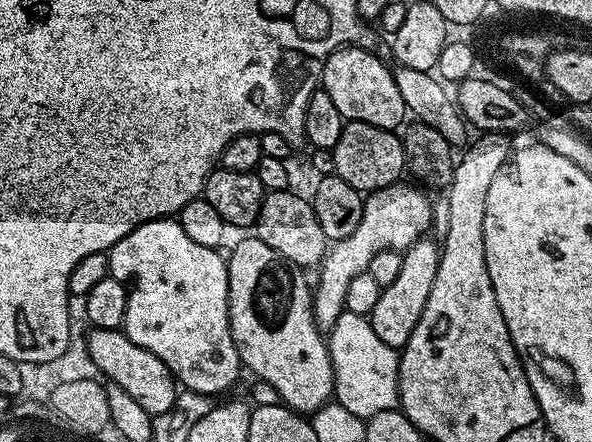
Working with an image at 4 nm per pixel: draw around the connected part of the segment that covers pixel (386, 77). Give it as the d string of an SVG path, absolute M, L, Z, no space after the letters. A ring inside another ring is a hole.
M344 46L335 49L323 64L322 91L333 98L344 121L368 122L379 129L396 131L407 118L408 110L396 84L394 71L367 48Z

